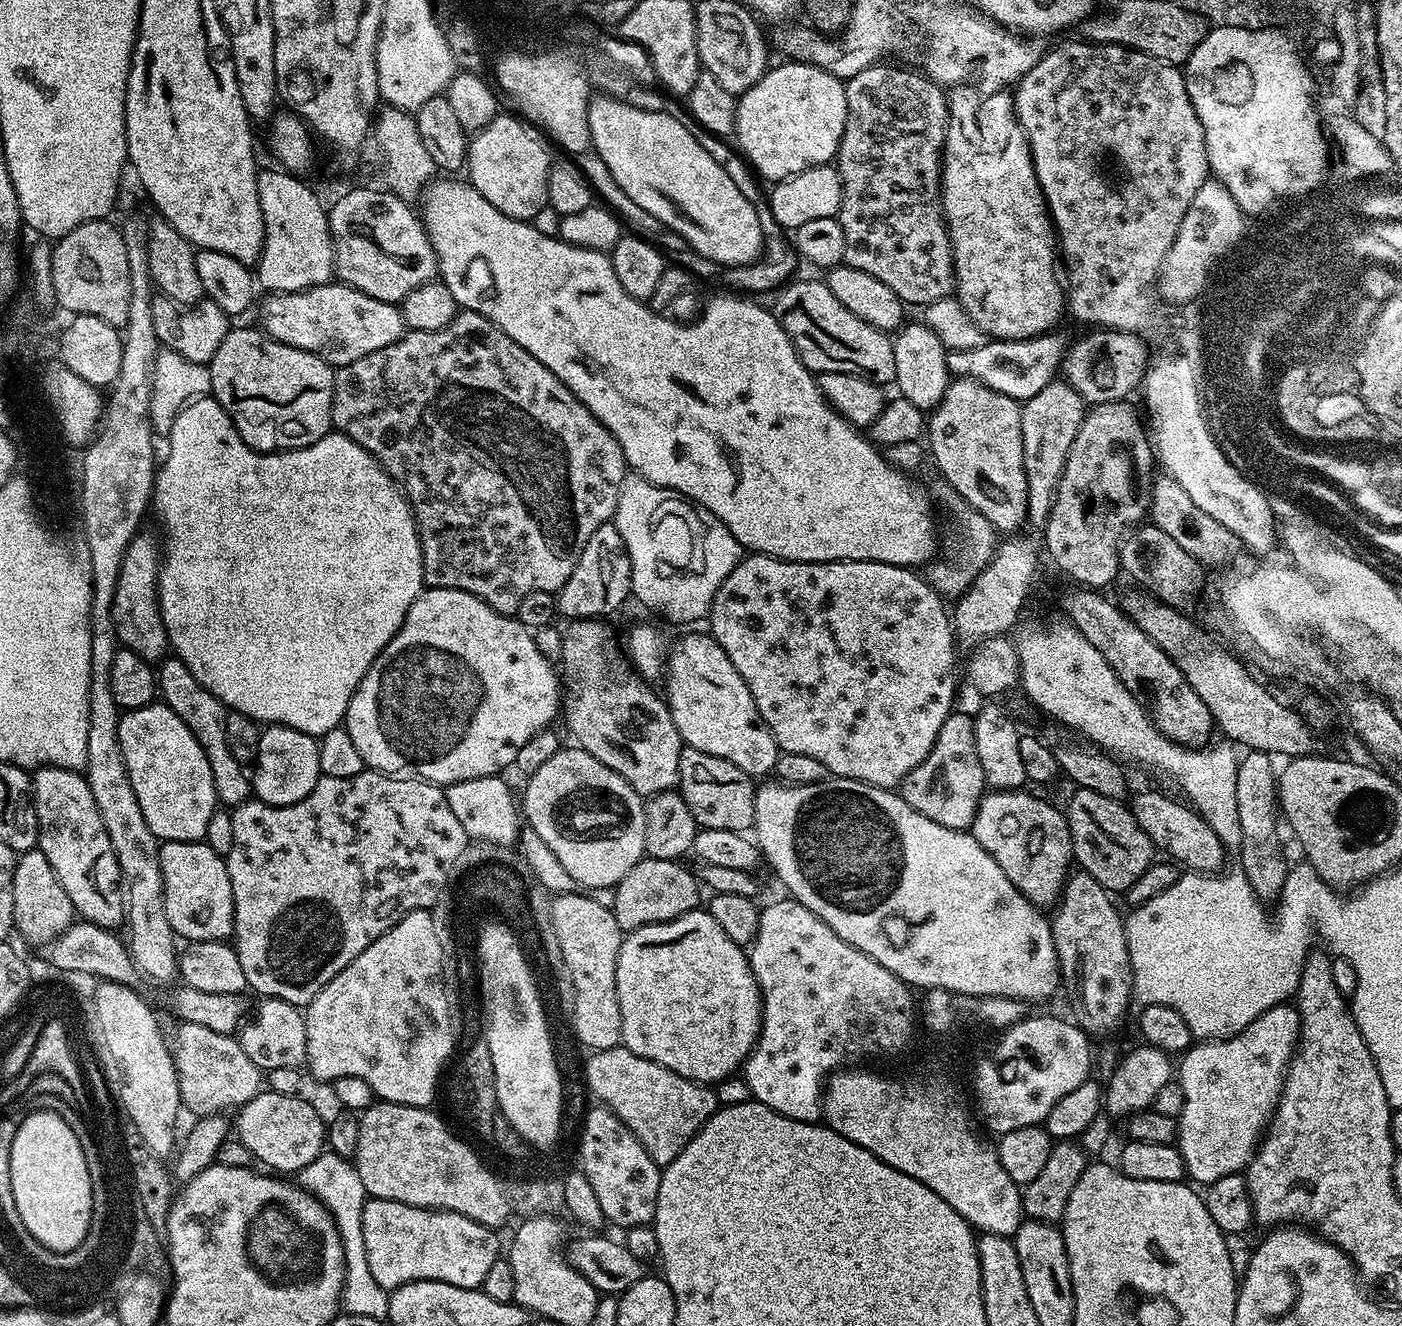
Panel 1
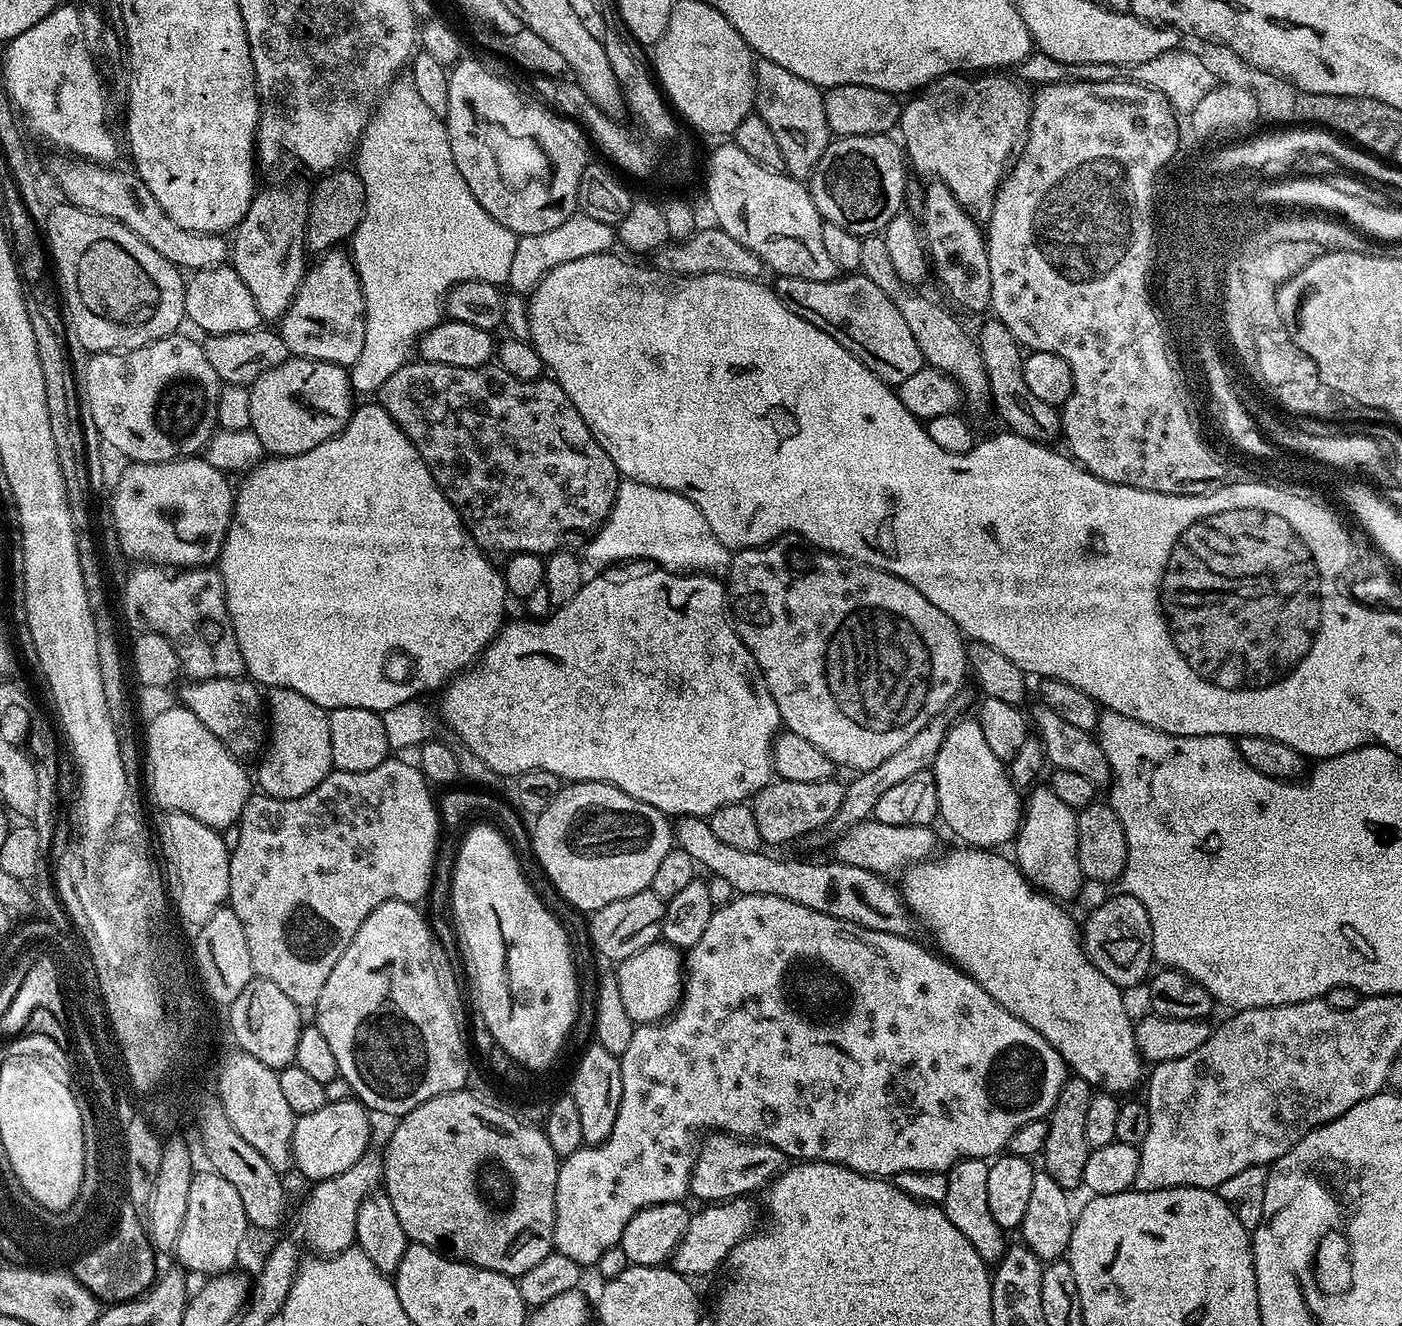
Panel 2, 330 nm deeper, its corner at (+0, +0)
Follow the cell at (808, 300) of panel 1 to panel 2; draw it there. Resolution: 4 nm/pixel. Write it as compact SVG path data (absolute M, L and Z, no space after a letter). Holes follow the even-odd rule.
M840 274L835 280L811 280L810 278L794 278L793 276L777 275L774 291L780 301L798 318L810 322L810 326L818 326L834 342L838 342L854 358L858 358L866 365L878 379L886 384L898 386L910 378L910 374L918 374L920 368L925 367L926 361L922 350L918 350L918 342L914 342L914 334L910 334L910 326L906 326L906 318L898 314L898 306L870 278L862 274Z

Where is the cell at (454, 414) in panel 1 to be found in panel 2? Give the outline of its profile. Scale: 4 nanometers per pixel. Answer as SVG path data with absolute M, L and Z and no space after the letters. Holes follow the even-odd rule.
M416 363L404 364L398 370L394 370L390 378L386 378L386 382L380 387L378 393L378 403L386 410L386 414L390 414L394 423L404 431L406 438L411 442L412 447L418 450L420 457L428 463L432 476L436 479L436 485L444 492L445 501L456 507L456 513L459 514L468 533L485 554L491 554L493 557L500 556L499 558L507 558L516 552L551 554L574 546L570 544L583 545L592 533L602 527L616 497L618 473L610 454L602 450L602 446L586 426L582 414L578 414L574 402L570 402L570 398L555 379L541 378L522 382L517 376L511 376L506 369L499 366L459 368L449 364Z

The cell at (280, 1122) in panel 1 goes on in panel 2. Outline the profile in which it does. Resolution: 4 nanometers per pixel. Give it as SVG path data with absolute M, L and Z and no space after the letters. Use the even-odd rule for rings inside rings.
M336 1100L324 1104L322 1110L306 1114L297 1119L292 1135L292 1163L295 1171L300 1171L308 1182L334 1178L342 1170L350 1170L362 1154L369 1151L372 1140L372 1124L368 1121L369 1109L359 1100Z

